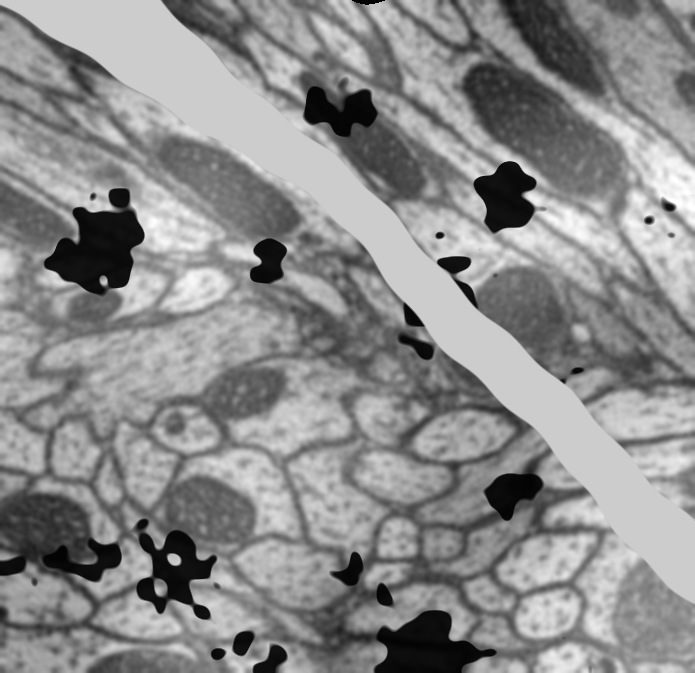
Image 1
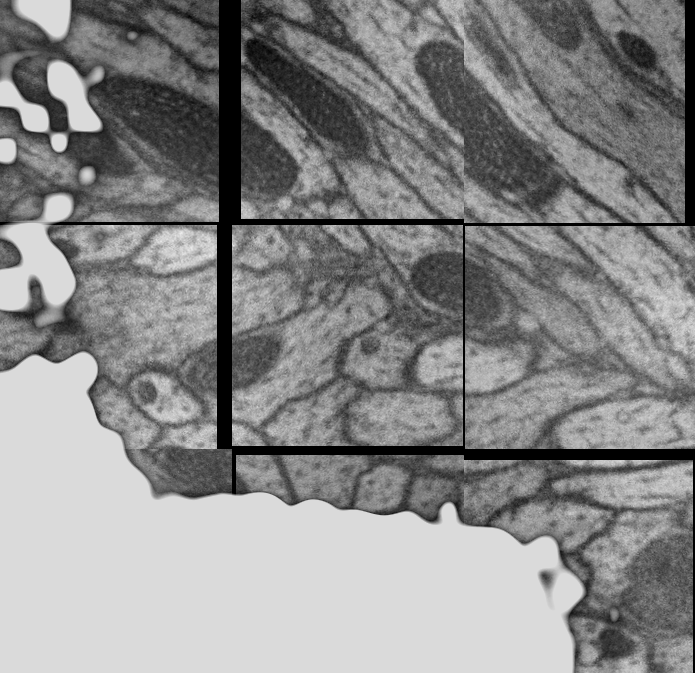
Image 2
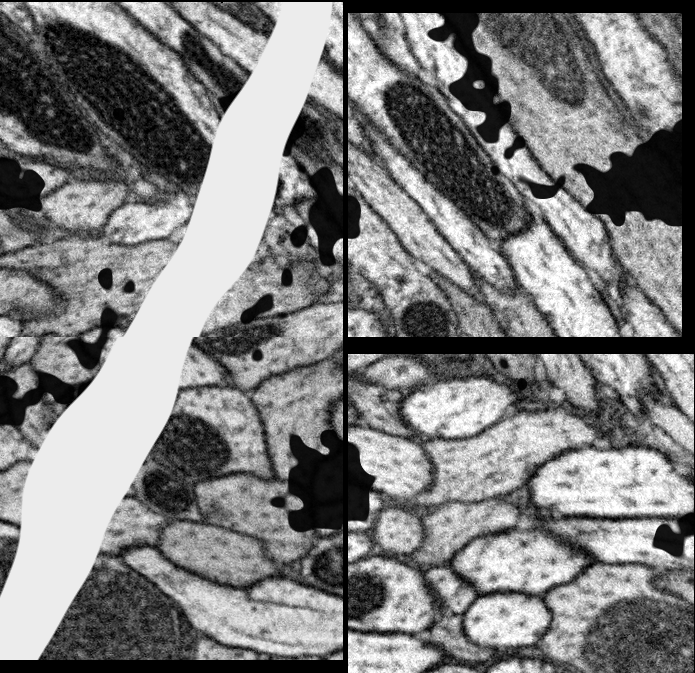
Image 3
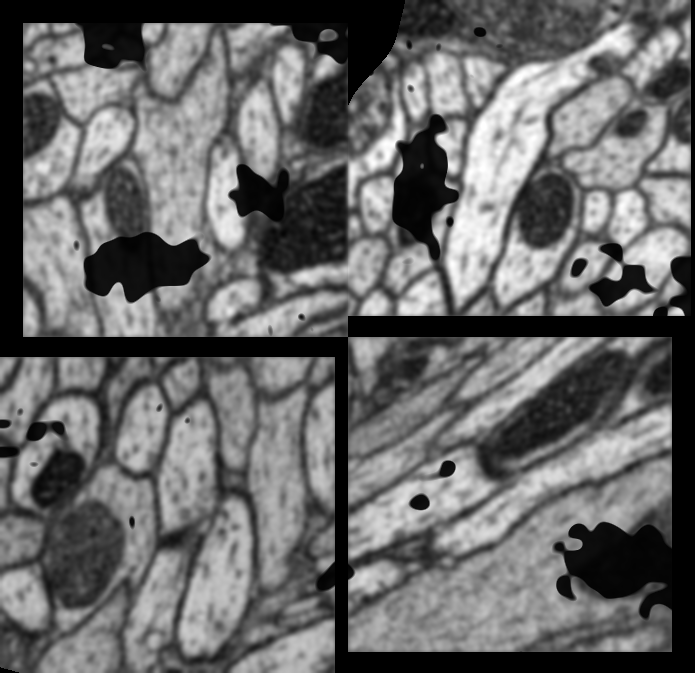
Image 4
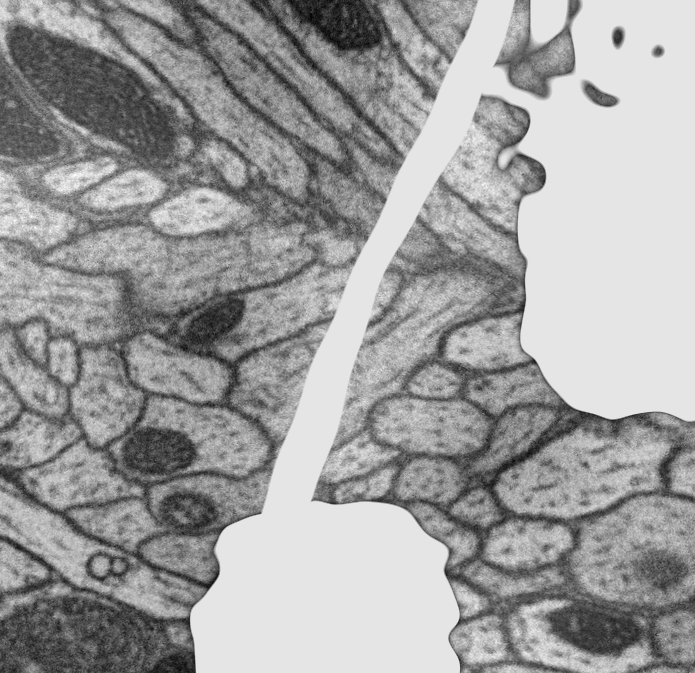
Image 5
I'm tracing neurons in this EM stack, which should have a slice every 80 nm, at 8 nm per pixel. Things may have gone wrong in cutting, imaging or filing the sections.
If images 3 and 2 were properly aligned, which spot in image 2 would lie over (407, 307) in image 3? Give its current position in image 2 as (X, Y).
(422, 262)

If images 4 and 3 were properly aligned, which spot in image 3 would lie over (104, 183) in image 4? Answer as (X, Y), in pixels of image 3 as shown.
(238, 354)

